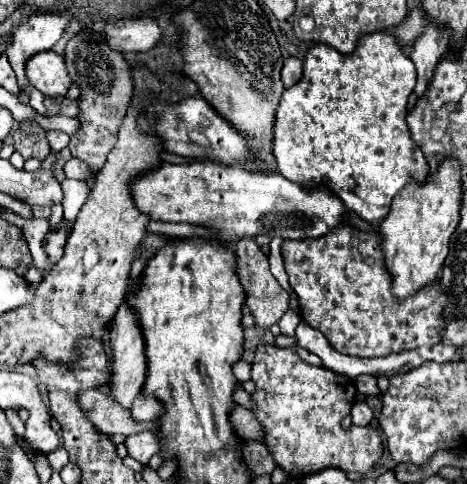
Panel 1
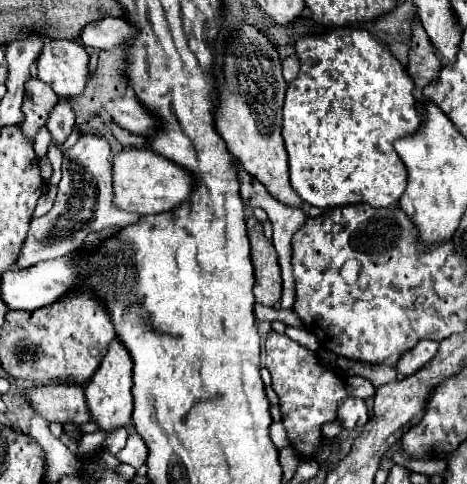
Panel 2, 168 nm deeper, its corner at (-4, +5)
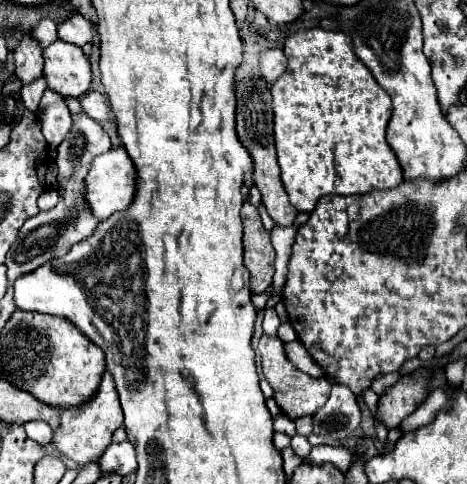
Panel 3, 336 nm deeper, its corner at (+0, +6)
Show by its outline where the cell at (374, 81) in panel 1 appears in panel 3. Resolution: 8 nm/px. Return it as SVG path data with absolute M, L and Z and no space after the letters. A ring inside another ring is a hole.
M318 27L298 31L286 37L284 55L288 69L272 83L270 93L280 177L290 203L312 213L318 199L330 193L364 195L400 185L402 167L386 143L390 95L354 55L350 37Z

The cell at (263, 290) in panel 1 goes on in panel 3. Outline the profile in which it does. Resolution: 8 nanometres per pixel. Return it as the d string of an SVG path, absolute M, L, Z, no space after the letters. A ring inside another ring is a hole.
M244 201L240 215L244 223L244 265L250 271L250 289L252 293L262 293L270 287L274 275L270 233L262 227L260 213L250 201Z

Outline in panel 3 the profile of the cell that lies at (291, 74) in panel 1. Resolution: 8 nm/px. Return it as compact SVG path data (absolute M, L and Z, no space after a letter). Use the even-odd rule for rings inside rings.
M266 49L260 55L260 75L264 81L274 83L286 71L286 57L282 49Z

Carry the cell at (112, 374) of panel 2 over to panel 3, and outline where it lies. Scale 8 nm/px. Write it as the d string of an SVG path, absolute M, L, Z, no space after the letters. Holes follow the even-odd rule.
M104 373L104 379L102 379L100 389L94 395L94 399L90 399L86 405L80 405L76 409L64 409L62 411L60 427L54 429L54 435L52 435L50 443L62 455L76 461L78 467L84 467L84 465L100 459L100 453L104 453L104 449L110 445L112 433L118 427L122 427L122 413L120 413L118 393L114 389L110 373Z

